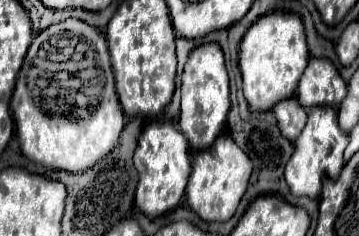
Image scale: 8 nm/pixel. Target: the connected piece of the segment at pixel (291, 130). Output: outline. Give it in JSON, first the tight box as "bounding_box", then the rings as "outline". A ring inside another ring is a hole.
{"bounding_box":[273,97,307,143],"outline":[[[295,97],[279,101],[273,109],[281,135],[285,139],[291,139],[291,143],[301,135],[305,123],[307,123],[307,111],[299,105],[299,101]]]}

